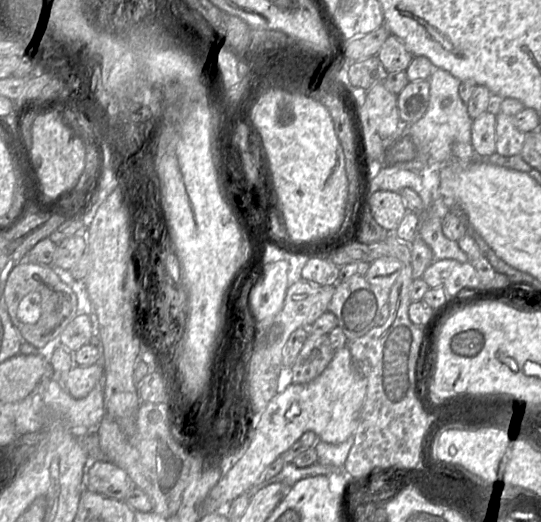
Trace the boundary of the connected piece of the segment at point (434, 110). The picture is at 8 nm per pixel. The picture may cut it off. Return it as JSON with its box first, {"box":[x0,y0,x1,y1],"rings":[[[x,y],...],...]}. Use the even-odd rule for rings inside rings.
{"box":[409,69,473,165],"rings":[[[434,69],[427,80],[430,85],[427,110],[423,117],[409,128],[421,145],[429,151],[427,165],[444,165],[452,156],[453,143],[471,143],[473,119],[468,114],[467,105],[459,96],[459,79],[444,69]]]}

